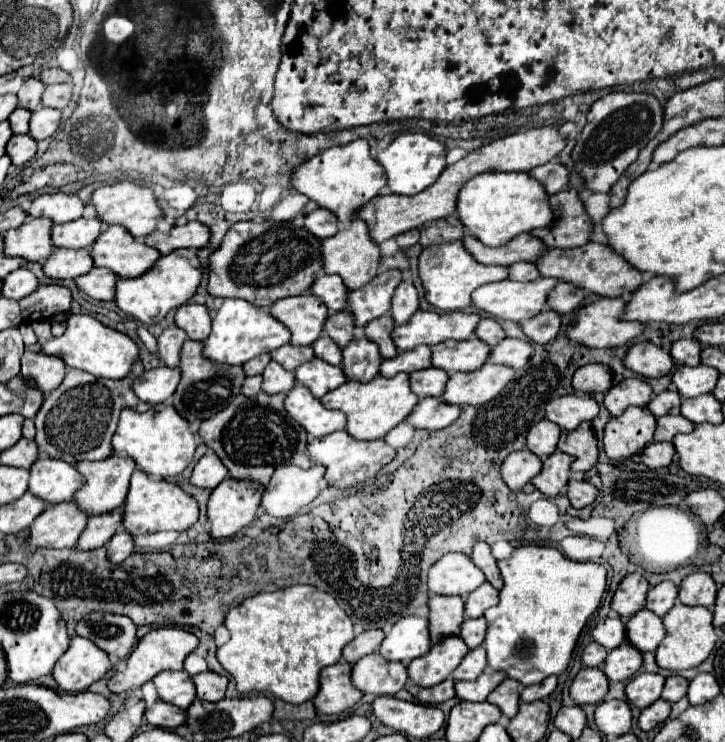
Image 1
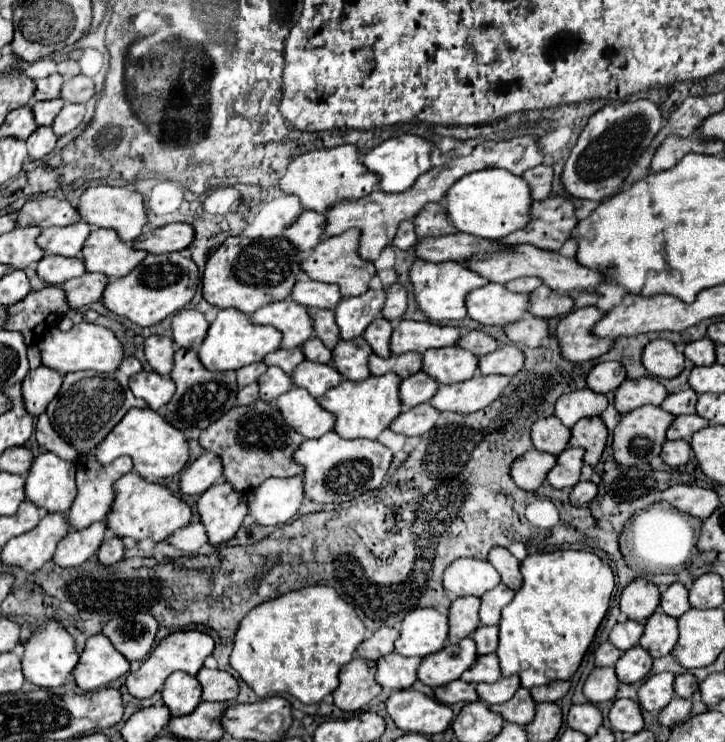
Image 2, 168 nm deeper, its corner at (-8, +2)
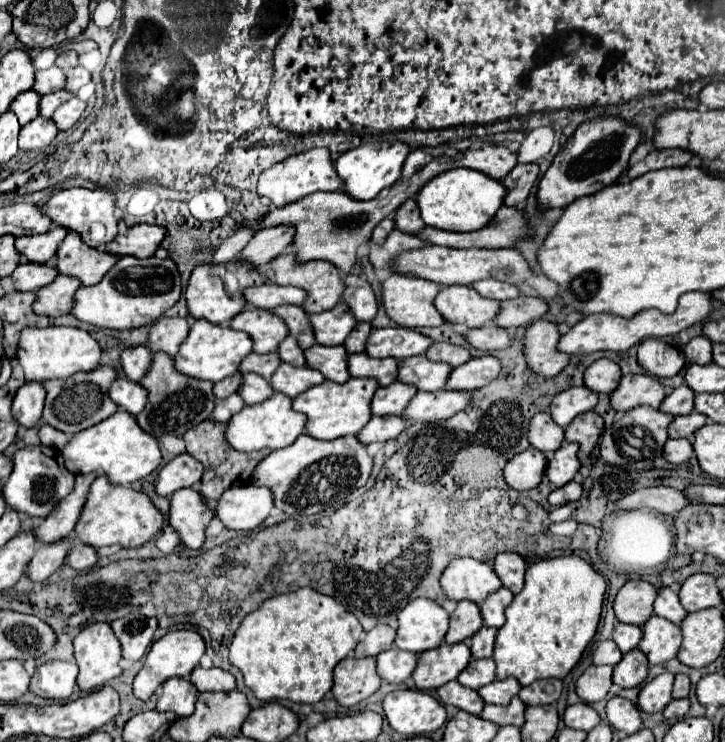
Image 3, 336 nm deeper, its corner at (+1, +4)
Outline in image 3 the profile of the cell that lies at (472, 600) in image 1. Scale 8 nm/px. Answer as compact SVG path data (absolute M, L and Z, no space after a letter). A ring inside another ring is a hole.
M500 588L496 594L490 594L482 604L480 604L480 612L484 618L486 626L494 626L500 628L504 626L506 618L504 618L504 610L510 606L510 602L514 600L514 594L508 588Z

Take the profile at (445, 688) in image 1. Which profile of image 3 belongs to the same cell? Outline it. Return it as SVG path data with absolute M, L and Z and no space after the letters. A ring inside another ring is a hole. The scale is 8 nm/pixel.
M448 682L448 686L442 686L438 690L438 696L440 696L442 704L456 706L458 710L466 710L466 712L476 714L476 716L480 716L482 708L484 708L482 698L478 696L478 692L468 690L464 686L460 686L458 682Z

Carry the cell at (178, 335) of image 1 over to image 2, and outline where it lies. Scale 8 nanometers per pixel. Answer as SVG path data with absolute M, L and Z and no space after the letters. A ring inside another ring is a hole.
M149 336L145 340L145 356L153 370L169 374L173 370L173 352L175 340L171 336Z

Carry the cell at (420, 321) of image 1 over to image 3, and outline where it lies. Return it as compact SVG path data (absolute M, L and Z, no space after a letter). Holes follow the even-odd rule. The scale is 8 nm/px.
M380 328L372 330L366 342L366 354L372 358L410 358L424 354L432 344L430 338L422 336L412 328Z

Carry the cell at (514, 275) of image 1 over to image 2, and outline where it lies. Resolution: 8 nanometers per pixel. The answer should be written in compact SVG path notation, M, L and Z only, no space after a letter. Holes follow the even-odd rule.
M515 278L515 280L507 282L505 286L507 286L509 290L513 290L513 292L533 292L533 290L537 290L541 284L543 284L541 278Z

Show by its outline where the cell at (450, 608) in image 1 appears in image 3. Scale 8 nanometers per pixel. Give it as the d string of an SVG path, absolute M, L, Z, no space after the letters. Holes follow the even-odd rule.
M458 602L458 608L450 616L450 628L448 628L448 644L458 644L458 642L468 642L484 624L482 614L478 604L474 602Z

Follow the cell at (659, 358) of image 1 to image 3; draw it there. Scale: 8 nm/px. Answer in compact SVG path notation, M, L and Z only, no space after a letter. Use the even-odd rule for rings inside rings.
M652 338L638 346L638 364L656 378L672 378L686 366L686 360L678 348Z

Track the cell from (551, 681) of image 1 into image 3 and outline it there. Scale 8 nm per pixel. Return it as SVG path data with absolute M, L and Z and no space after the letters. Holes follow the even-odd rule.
M540 680L532 686L520 690L520 700L526 706L540 706L540 704L554 704L562 694L562 680Z

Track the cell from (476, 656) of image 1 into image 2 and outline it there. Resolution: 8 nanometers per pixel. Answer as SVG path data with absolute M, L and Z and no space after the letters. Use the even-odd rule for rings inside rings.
M483 654L483 656L477 656L473 668L463 672L461 680L469 684L479 684L479 682L495 682L499 676L501 676L501 670L499 670L497 654Z

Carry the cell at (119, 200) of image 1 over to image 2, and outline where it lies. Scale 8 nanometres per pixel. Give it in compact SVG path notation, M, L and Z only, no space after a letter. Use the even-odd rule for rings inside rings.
M91 186L83 192L77 210L81 212L81 218L87 224L99 226L99 228L113 228L119 232L121 240L125 240L125 242L133 242L147 224L147 208L145 208L143 194L135 192L135 190L127 190L127 188Z

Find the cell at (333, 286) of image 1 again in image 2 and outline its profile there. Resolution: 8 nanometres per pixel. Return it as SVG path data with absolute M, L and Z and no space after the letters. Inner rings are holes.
M303 278L295 284L291 298L309 308L315 306L315 308L333 310L341 300L341 292L337 284L325 284L325 282L317 282L311 278Z

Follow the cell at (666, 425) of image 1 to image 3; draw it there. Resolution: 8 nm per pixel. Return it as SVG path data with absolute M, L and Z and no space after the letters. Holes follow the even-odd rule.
M692 412L688 416L676 416L672 422L670 438L692 438L692 434L702 428L708 422L708 418L700 412Z

